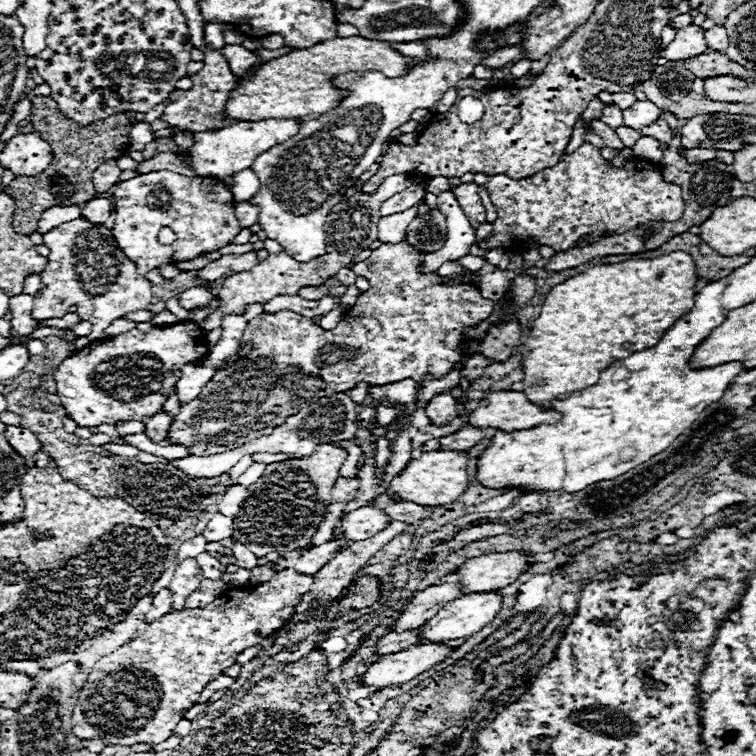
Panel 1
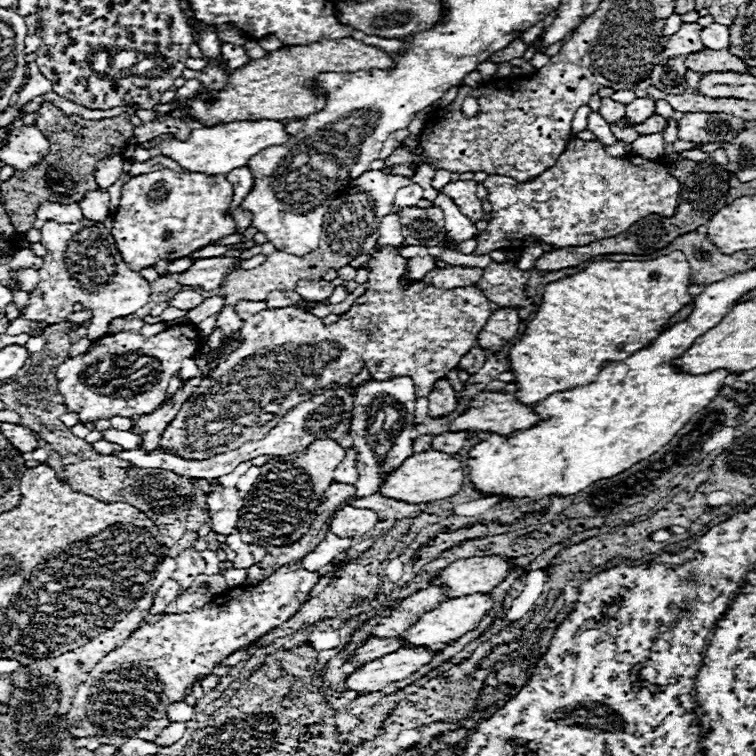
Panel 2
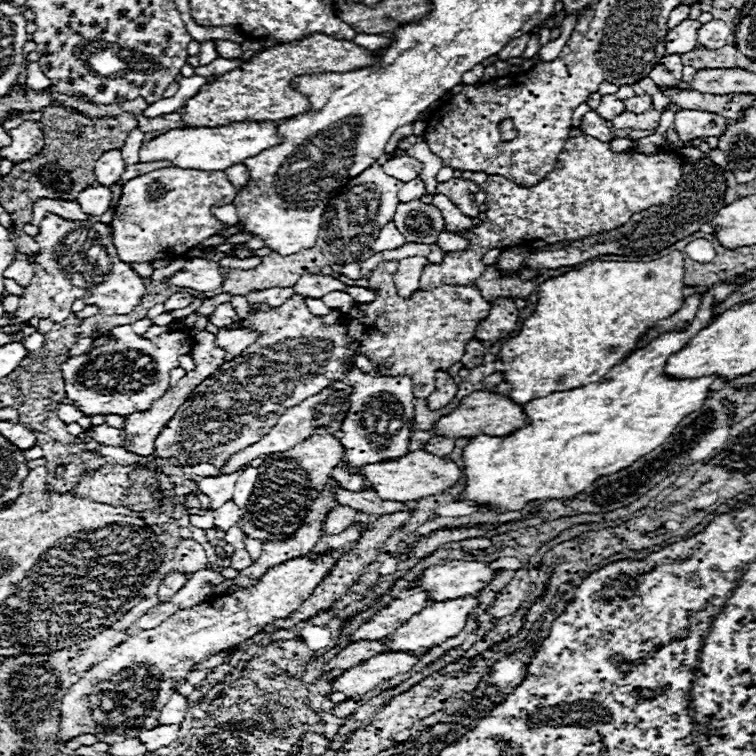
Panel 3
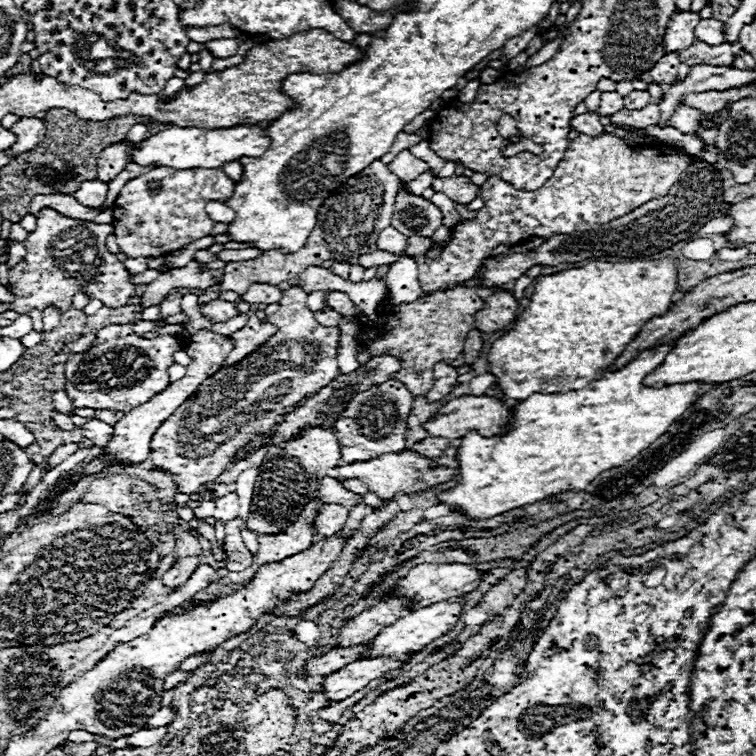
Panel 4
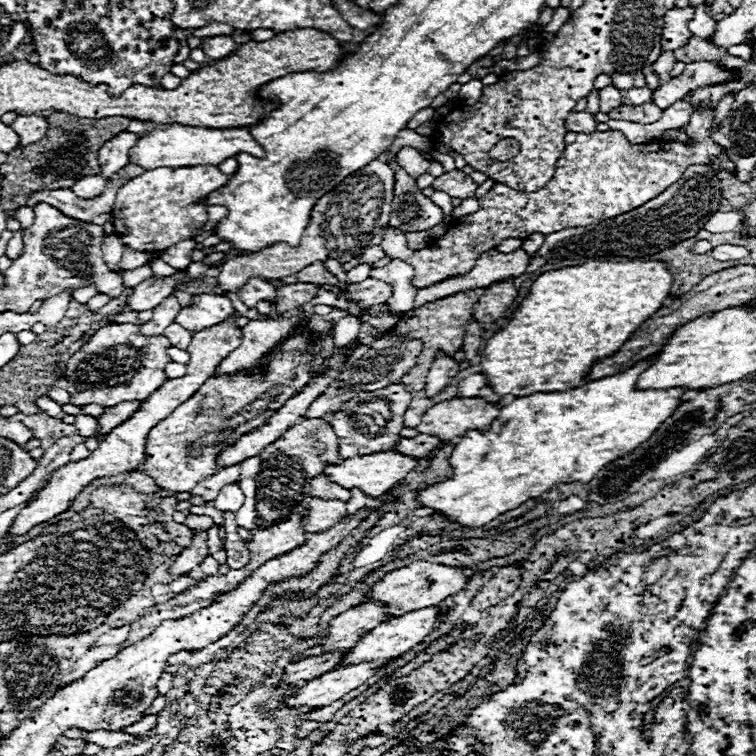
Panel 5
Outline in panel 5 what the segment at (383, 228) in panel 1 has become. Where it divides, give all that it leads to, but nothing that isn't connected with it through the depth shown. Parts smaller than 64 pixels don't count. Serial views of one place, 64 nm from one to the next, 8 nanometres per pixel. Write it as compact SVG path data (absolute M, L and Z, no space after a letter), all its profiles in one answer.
M714 106L694 108L694 116L684 128L694 146L676 140L632 144L620 130L578 134L576 142L568 144L564 148L564 156L556 162L552 180L538 192L516 192L514 188L496 182L496 186L480 198L478 212L454 220L444 236L430 240L422 250L410 250L404 242L404 234L392 228L386 232L380 246L390 258L404 260L414 268L412 286L426 288L450 276L470 272L476 258L482 252L496 248L502 240L528 238L534 232L548 236L566 228L580 228L616 218L662 194L670 184L680 180L688 166L712 166L712 158L726 156L726 148L712 140L712 122Z

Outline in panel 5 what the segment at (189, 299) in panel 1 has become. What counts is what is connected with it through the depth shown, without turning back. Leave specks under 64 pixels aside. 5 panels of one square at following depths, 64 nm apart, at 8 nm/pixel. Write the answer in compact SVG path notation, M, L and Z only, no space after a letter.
M168 296L168 298L166 298L162 304L158 304L152 312L154 312L154 314L152 314L152 320L148 320L148 322L144 322L144 324L140 326L140 332L142 332L144 336L158 336L158 334L162 334L162 332L174 322L176 314L180 312L180 304L178 304L176 296Z

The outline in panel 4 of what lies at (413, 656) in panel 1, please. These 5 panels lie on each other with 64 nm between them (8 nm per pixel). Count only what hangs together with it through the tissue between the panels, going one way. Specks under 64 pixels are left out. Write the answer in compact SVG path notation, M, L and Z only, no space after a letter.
M372 658L372 660L356 660L352 664L346 664L340 668L340 672L332 672L332 676L326 676L322 682L320 692L326 694L328 700L340 702L360 688L364 688L370 680L380 678L384 672L400 668L402 662L394 658Z

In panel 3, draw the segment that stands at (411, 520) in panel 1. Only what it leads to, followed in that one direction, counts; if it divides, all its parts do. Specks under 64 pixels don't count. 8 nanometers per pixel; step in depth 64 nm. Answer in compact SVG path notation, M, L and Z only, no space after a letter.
M330 482L326 484L326 490L334 490L336 494L336 500L340 504L348 504L350 508L356 508L356 510L362 510L362 512L368 512L368 514L392 514L392 512L398 512L398 510L406 510L402 502L390 502L390 500L380 500L376 496L376 492L350 492L350 490L344 490L338 482Z

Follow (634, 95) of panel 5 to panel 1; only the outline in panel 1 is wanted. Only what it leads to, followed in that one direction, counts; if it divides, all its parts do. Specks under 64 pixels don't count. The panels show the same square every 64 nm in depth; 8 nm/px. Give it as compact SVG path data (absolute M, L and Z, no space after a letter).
M636 100L630 108L624 110L624 126L634 130L644 128L658 118L660 118L660 108L650 100Z

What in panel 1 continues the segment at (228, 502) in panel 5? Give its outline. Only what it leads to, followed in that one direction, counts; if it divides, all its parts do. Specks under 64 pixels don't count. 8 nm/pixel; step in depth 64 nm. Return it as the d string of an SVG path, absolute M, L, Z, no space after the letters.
M214 514L214 518L210 518L210 522L204 528L204 536L208 542L220 542L222 538L230 538L232 532L234 532L234 518L222 514Z

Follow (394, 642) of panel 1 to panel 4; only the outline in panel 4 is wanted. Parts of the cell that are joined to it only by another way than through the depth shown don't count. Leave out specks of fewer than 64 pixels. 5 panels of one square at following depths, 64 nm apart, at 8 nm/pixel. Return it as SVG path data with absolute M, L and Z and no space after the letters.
M358 644L358 646L350 646L350 648L332 648L330 652L318 656L318 658L306 660L302 670L308 676L326 676L326 674L332 674L332 672L344 668L346 664L354 662L356 658L360 658L360 654L364 650L366 650L366 644Z

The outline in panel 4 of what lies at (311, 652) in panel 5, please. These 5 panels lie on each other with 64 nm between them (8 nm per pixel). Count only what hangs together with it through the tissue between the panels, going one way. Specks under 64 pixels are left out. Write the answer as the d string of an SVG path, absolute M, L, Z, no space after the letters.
M398 598L378 602L376 606L360 612L358 616L344 620L336 636L336 646L348 648L352 644L364 644L372 640L372 636L376 636L376 632L380 632L384 626L396 622L406 614L408 614L408 608Z

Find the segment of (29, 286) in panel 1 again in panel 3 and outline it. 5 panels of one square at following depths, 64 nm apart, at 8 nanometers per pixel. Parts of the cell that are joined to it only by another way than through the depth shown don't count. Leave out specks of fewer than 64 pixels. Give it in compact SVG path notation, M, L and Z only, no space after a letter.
M16 252L16 254L14 254L14 260L12 260L10 266L6 268L4 276L16 280L20 286L28 286L30 278L32 278L32 266L30 266L30 262L26 260L26 254Z

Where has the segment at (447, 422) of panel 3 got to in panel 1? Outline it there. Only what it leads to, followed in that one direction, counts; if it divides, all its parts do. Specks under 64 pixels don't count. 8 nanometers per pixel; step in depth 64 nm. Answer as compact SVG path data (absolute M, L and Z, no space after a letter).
M490 392L480 406L468 416L468 424L474 428L498 428L504 432L526 430L538 424L554 424L560 420L558 412L542 410L540 406L526 400L524 392Z

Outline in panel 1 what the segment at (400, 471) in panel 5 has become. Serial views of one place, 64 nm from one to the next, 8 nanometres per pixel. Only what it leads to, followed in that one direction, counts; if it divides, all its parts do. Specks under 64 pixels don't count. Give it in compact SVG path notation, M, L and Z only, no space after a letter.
M432 450L422 452L418 458L412 458L408 462L408 468L392 480L388 486L390 496L400 496L406 502L414 502L420 506L438 506L438 504L450 504L458 496L464 494L468 488L468 470L466 470L466 454L464 452L444 452L444 450Z

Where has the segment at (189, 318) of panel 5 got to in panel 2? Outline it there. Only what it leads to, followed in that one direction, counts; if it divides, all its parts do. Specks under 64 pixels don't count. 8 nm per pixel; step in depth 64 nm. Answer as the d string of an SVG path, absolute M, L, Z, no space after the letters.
M224 306L220 312L218 312L218 320L216 320L216 328L220 328L224 334L228 336L234 336L240 332L242 328L242 320L238 318L238 314L234 312L232 306Z

